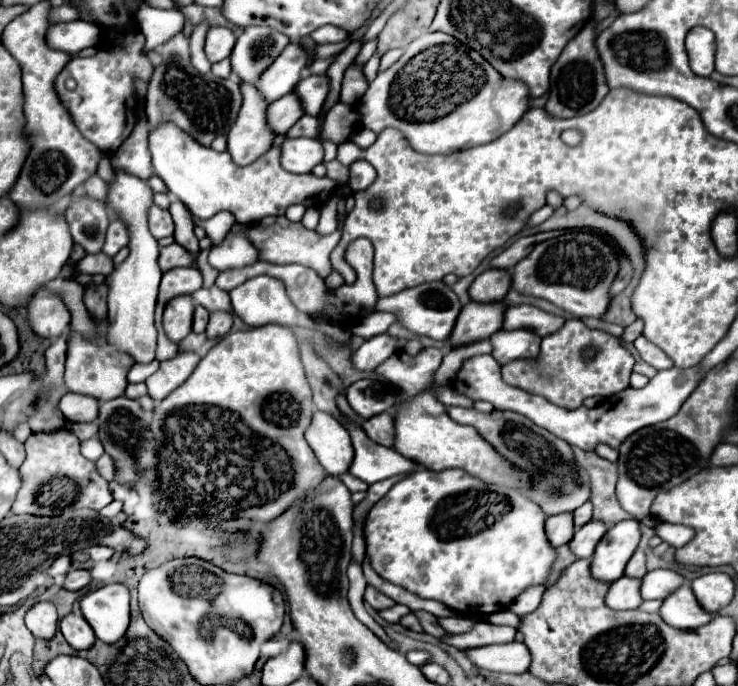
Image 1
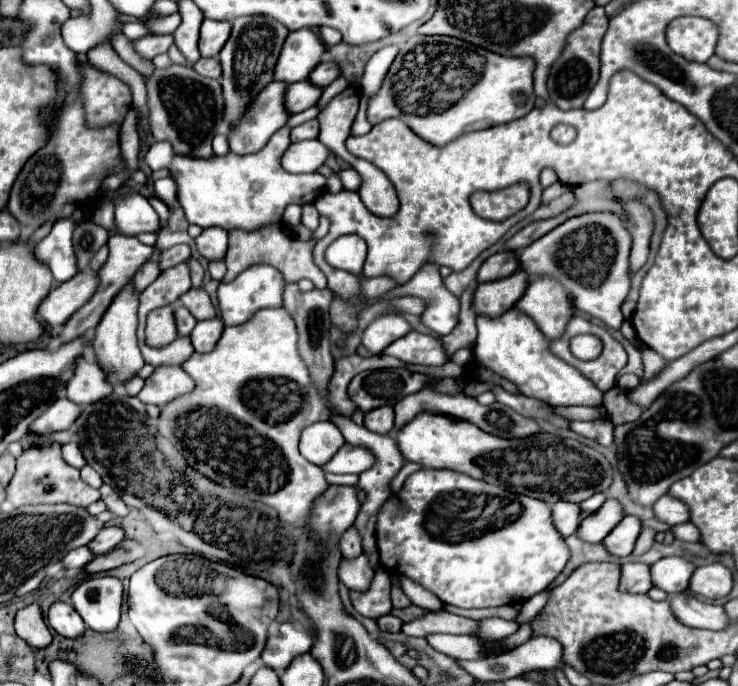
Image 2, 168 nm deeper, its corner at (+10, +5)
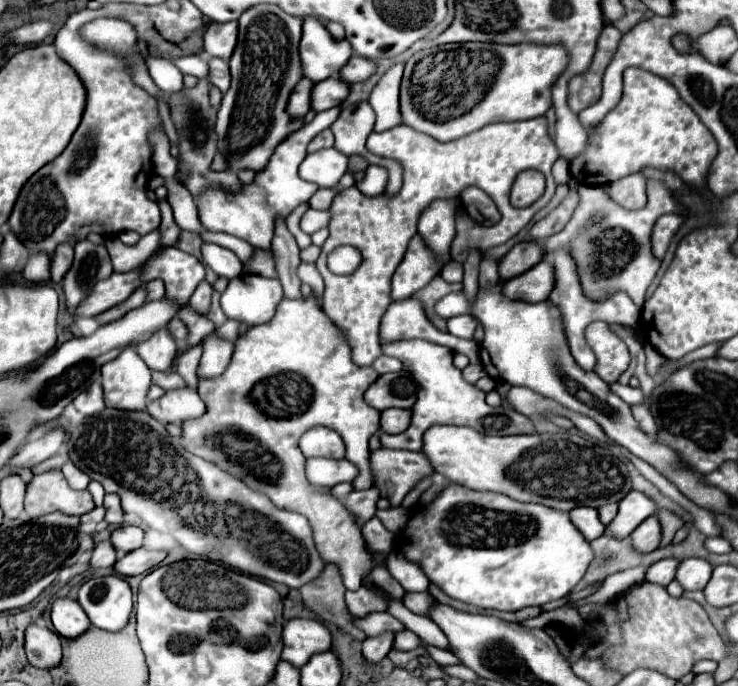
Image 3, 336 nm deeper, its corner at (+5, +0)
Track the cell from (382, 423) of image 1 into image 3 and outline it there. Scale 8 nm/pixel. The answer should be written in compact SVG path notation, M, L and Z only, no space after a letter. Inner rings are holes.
M385 409L381 413L381 431L383 433L401 433L409 427L409 411L405 409Z

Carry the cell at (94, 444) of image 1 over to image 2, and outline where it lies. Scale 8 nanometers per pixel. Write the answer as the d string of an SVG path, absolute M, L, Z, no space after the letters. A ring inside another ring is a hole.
M70 442L70 444L62 446L62 456L64 456L64 462L66 462L66 464L72 464L72 466L78 468L78 470L86 464L84 458L82 458L82 454L80 454L80 448L78 448L76 442Z

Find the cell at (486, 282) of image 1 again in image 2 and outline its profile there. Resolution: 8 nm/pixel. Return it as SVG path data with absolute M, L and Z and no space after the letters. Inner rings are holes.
M506 250L506 252L498 252L498 254L490 256L482 264L476 278L478 278L478 282L492 282L492 280L500 280L500 278L514 274L518 268L520 268L518 254L512 250Z

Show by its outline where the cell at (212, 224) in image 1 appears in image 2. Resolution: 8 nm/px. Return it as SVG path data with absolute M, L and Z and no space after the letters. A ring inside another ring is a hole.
M206 228L196 238L196 248L208 262L222 260L228 250L228 232L222 228Z

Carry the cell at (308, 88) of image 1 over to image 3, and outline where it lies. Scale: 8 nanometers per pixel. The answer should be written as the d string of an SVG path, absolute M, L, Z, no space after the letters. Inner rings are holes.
M353 55L353 57L349 59L349 63L339 71L339 79L351 85L351 83L365 81L373 71L375 71L375 63L373 63L373 61L365 59L365 57Z

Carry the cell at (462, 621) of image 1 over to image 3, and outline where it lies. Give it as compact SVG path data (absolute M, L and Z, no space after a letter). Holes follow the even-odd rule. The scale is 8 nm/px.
M387 611L385 613L373 613L373 615L365 617L365 619L357 619L357 625L369 637L373 637L377 633L383 633L383 631L395 631L395 633L399 633L399 631L405 629L405 625L399 619L395 619L391 613L387 613Z

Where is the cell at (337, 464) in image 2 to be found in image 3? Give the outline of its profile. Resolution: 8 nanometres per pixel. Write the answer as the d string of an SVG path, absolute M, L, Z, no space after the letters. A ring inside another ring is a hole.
M307 459L307 479L313 485L333 487L341 481L353 481L359 475L359 467L347 459Z

